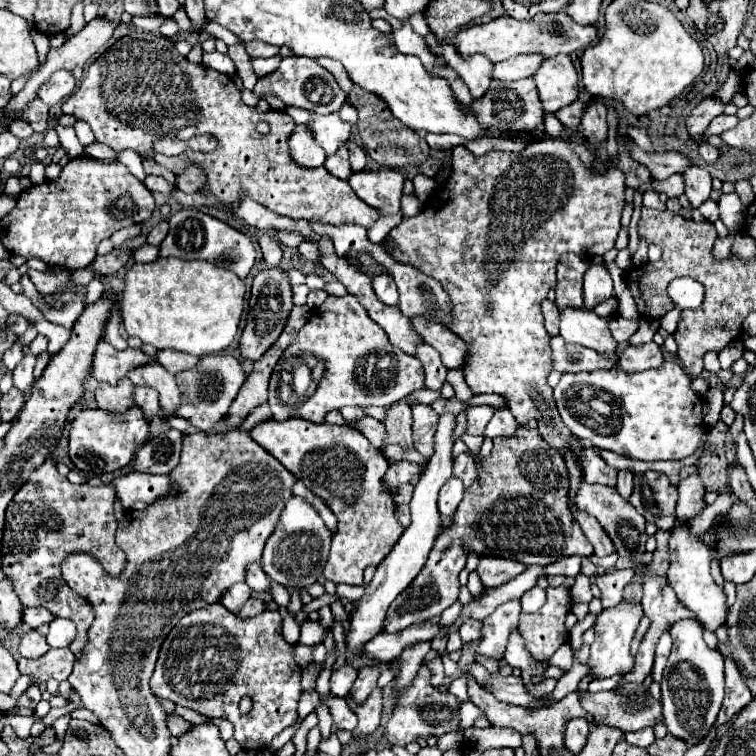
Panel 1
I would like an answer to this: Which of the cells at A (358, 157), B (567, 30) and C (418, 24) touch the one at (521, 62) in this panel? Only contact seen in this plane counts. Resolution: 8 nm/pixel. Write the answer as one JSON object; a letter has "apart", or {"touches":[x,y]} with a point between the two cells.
{"A":"apart","B":{"touches":[521,54]},"C":"apart"}

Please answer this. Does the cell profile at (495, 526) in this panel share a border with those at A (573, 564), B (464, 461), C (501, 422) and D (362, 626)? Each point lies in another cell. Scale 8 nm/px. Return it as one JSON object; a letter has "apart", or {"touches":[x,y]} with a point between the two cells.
{"A":{"touches":[562,558]},"B":{"touches":[476,474]},"C":{"touches":[509,436]},"D":{"touches":[411,580]}}

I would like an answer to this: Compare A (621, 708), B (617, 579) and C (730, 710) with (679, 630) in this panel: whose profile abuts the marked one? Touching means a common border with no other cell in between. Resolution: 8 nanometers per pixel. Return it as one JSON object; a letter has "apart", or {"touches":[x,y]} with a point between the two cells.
{"A":{"touches":[661,710]},"B":"apart","C":{"touches":[723,692]}}

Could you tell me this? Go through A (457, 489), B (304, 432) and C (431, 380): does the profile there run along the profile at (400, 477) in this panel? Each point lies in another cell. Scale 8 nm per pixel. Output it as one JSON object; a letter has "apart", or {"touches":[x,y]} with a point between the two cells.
{"A":"apart","B":{"touches":[384,481]},"C":"apart"}

